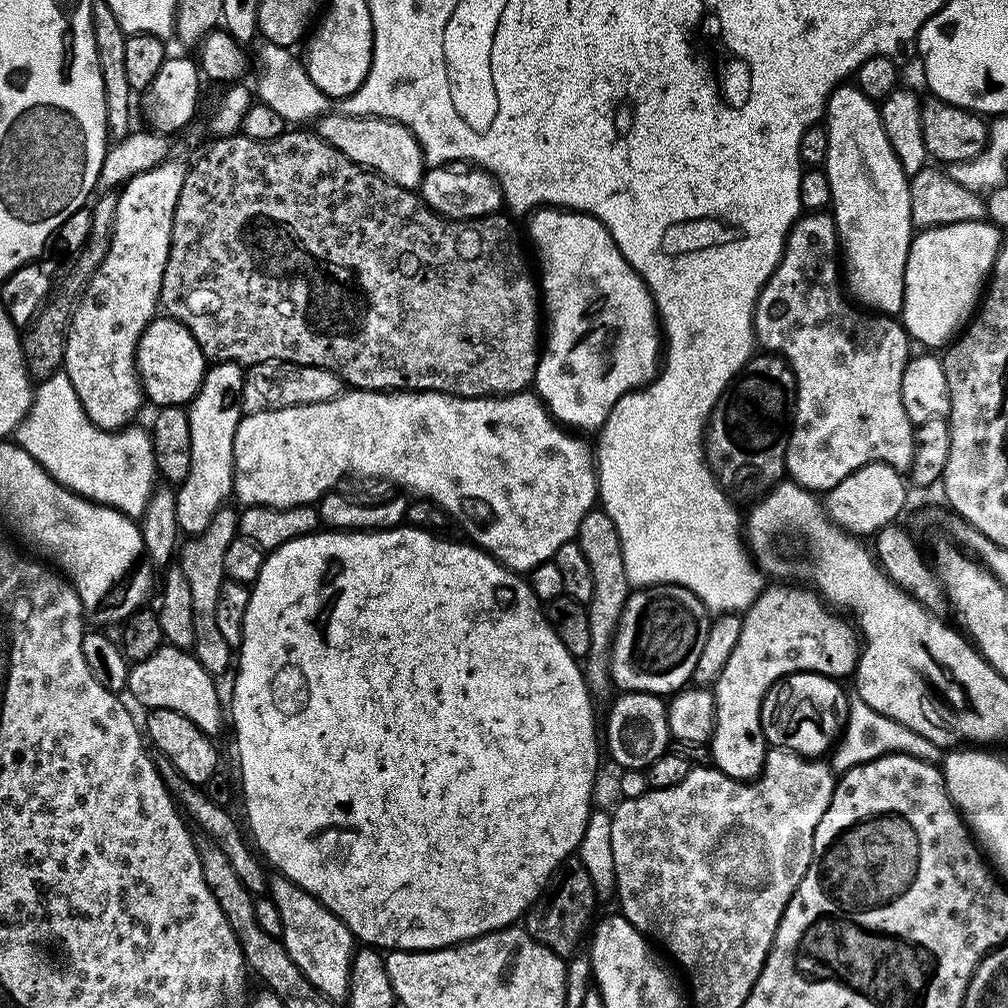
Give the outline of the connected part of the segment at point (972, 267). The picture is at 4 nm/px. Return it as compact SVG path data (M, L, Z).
M988 220L978 221L962 221L960 223L950 223L948 225L934 226L931 228L921 229L912 239L910 250L907 254L906 260L906 274L903 275L903 310L900 313L900 320L905 331L909 337L916 343L916 341L930 347L927 349L936 350L936 347L943 347L949 343L949 340L955 335L955 332L961 327L960 322L965 320L975 311L979 300L981 299L985 284L991 275L993 262L996 261L997 252L1004 243L1004 237L1001 229L997 228L995 224Z

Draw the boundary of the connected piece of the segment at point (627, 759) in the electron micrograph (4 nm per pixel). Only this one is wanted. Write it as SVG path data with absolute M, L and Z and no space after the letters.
M621 691L619 695L608 708L608 721L605 724L603 721L602 724L602 740L606 745L607 755L608 752L612 755L617 769L646 769L650 762L654 762L654 758L658 758L670 748L668 742L670 743L671 732L667 724L668 706L665 697L649 692Z

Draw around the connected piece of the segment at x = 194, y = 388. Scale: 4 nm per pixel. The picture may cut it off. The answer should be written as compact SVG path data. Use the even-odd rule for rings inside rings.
M167 314L157 315L150 321L136 347L136 374L149 401L153 400L156 406L187 405L198 394L205 371L206 361L200 344L182 322Z

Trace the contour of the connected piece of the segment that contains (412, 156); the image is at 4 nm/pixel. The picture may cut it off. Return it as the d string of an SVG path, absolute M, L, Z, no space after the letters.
M330 112L317 121L316 132L356 164L379 173L395 185L413 190L419 187L426 171L424 152L404 124L384 117L349 116L347 113Z

